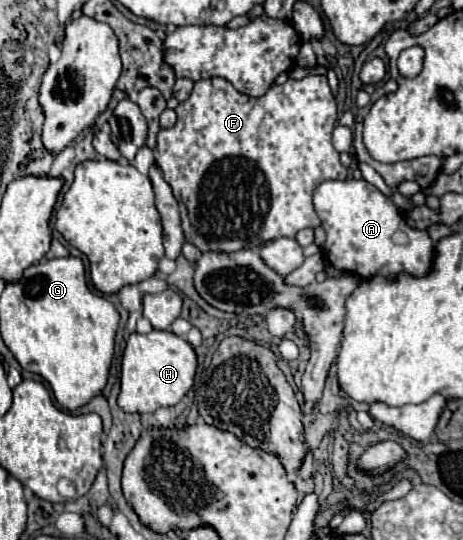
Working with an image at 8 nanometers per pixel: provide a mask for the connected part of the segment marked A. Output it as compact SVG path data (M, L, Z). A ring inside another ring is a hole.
M363 178L327 180L319 184L319 188L315 188L313 192L313 204L321 220L321 228L327 232L323 254L337 270L351 272L363 280L373 276L399 276L399 272L411 272L411 276L425 276L431 270L431 256L435 256L435 242L431 240L429 232L409 228L403 212Z

